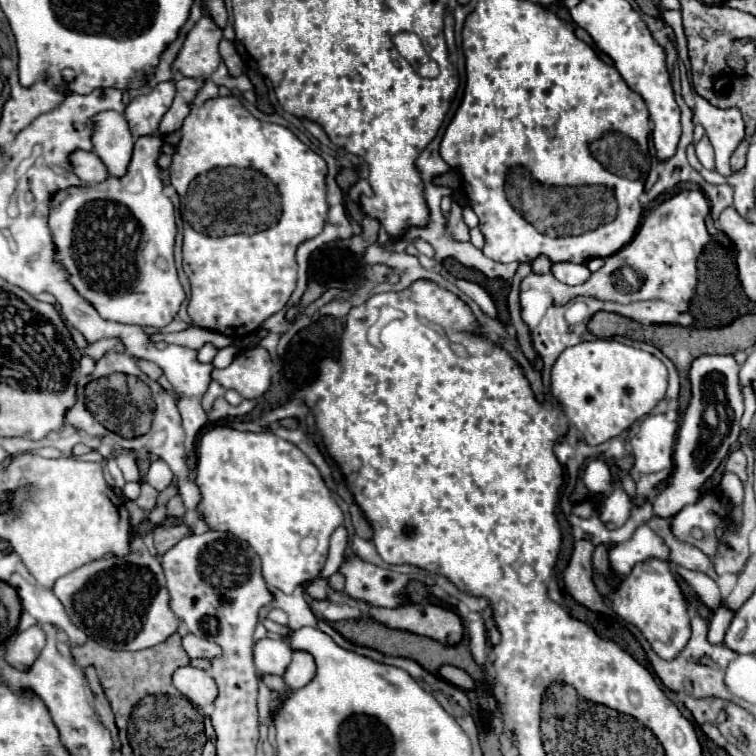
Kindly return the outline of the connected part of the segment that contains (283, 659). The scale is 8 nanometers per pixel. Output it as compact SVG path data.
M259 639L253 647L253 661L257 663L259 673L283 675L291 663L291 647L285 639Z

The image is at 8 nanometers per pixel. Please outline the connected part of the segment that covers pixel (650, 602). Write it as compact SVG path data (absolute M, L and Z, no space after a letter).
M645 561L643 565L635 565L635 569L619 583L613 593L613 611L627 623L633 623L643 637L651 643L653 651L661 659L675 659L681 649L687 645L687 637L691 635L689 615L685 609L685 597L663 561Z

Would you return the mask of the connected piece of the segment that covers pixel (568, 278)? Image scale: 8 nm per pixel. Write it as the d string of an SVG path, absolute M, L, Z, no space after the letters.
M569 261L555 263L555 265L551 267L551 273L553 273L561 283L567 283L567 285L579 285L579 283L587 281L587 277L591 275L591 271L589 271L585 265L569 263Z

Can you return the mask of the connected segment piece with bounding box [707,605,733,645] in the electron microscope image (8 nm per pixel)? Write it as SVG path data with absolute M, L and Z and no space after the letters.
M723 605L717 609L717 613L713 615L713 619L709 623L709 631L707 631L707 641L709 643L717 645L717 643L723 641L727 625L731 623L731 617L733 617L733 613L729 609L723 609Z

